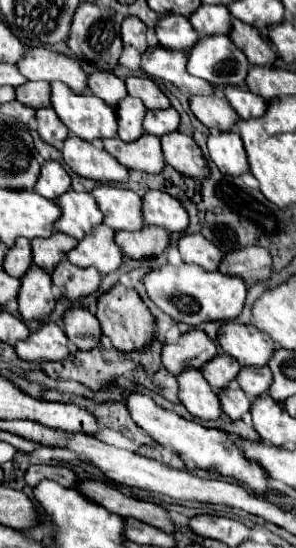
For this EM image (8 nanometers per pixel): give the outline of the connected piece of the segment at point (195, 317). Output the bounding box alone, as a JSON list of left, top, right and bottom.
[143,263,247,327]

